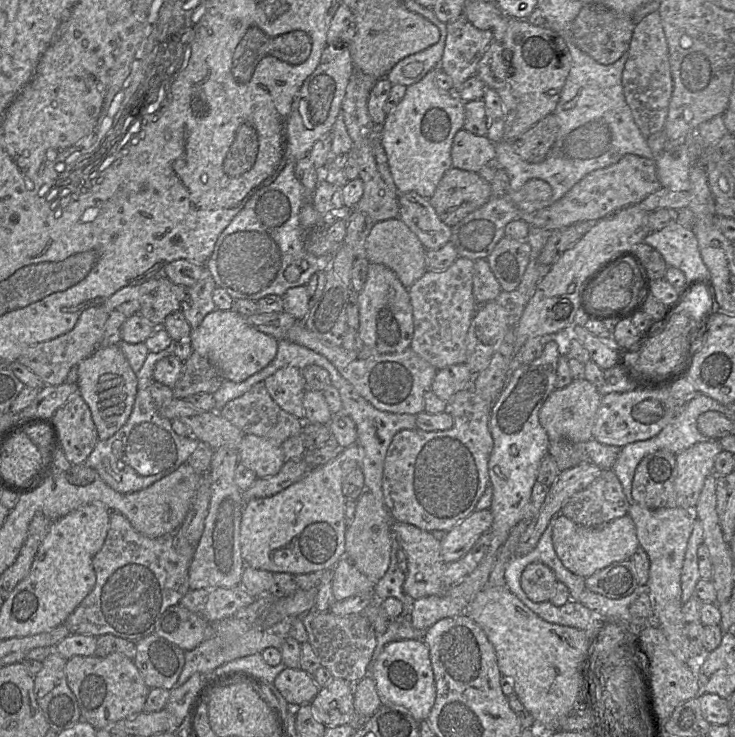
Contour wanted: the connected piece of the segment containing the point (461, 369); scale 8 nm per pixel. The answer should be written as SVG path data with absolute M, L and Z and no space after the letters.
M455 364L437 370L431 390L442 400L449 402L458 391L471 388L474 375L466 364Z

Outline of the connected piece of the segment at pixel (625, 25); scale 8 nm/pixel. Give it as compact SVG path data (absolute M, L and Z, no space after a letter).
M584 3L571 24L575 45L597 63L610 65L629 48L635 23L632 15L621 14L598 3Z

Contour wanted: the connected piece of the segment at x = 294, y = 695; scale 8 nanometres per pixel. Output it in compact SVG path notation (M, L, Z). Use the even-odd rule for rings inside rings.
M286 668L274 681L275 688L291 707L310 704L319 693L320 687L313 675L302 669Z

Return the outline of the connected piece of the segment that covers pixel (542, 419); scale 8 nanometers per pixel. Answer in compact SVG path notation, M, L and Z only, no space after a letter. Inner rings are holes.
M586 379L572 380L566 387L554 389L539 410L539 422L547 432L549 440L586 442L592 439L601 396L597 387Z

